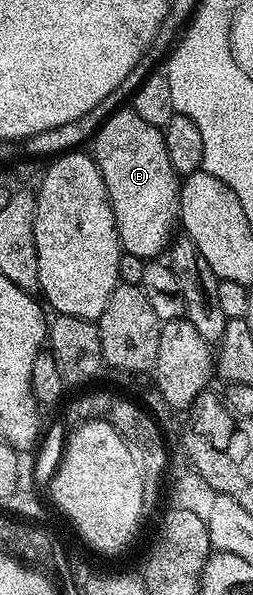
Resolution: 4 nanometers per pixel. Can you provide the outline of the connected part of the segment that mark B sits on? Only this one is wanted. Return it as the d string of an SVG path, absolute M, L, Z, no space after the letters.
M134 109L114 111L105 120L93 136L93 158L99 165L99 172L107 186L107 196L115 214L115 224L119 230L119 246L126 254L136 255L145 261L154 260L168 250L172 242L171 230L177 227L179 217L180 176L175 174L173 165L169 165L169 153L165 149L163 132L137 117Z

